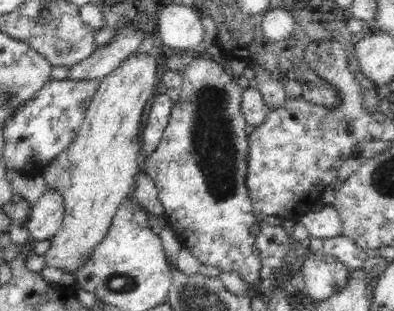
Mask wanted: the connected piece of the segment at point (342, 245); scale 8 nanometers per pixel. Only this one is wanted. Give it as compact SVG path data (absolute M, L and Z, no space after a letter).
M344 235L323 240L320 251L338 259L351 273L364 270L366 251Z

